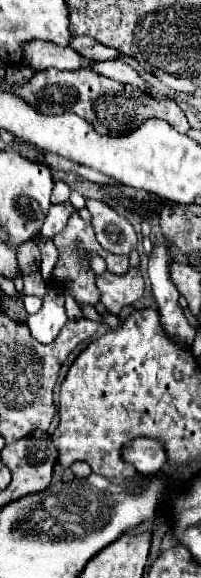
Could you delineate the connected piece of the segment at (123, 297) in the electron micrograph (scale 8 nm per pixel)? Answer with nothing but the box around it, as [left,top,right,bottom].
[96,267,144,315]

